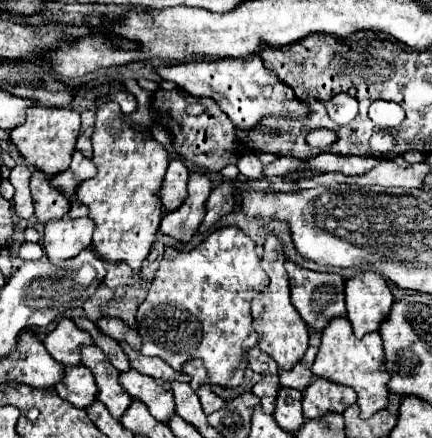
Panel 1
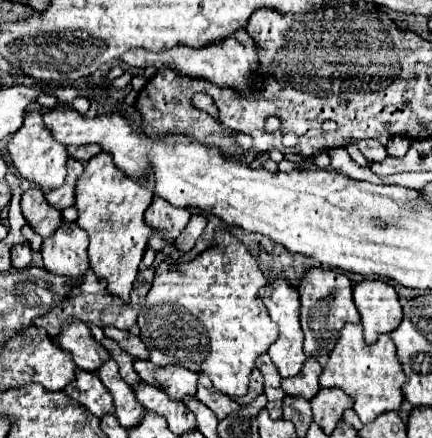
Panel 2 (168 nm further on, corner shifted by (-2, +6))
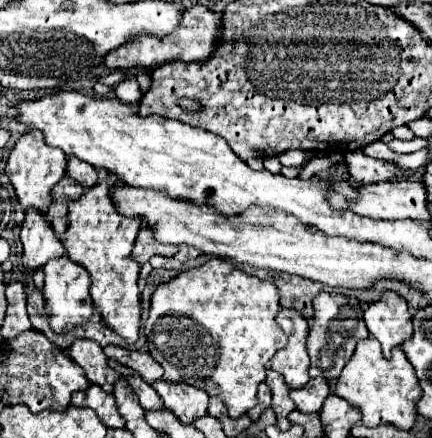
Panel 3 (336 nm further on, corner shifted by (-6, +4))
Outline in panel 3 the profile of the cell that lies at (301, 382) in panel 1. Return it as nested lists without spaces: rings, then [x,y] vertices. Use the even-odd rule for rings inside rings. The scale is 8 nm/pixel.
[[[310,379],[304,389],[290,391],[292,401],[302,413],[320,413],[320,407],[324,405],[324,399],[330,395],[330,387],[326,379]]]

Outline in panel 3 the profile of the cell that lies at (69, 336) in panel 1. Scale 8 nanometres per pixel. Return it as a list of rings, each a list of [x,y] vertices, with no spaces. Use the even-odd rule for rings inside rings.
[[[78,339],[68,349],[68,353],[70,359],[84,369],[90,383],[102,387],[106,393],[114,391],[114,385],[120,379],[120,375],[116,375],[116,371],[108,365],[108,357],[104,355],[102,347],[96,341]]]

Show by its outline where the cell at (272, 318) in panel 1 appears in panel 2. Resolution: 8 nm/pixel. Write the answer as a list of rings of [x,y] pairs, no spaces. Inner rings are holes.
[[[284,275],[276,277],[274,281],[270,281],[264,289],[260,289],[260,297],[264,301],[264,305],[268,307],[268,313],[272,317],[272,321],[280,327],[280,337],[276,339],[276,343],[270,345],[268,349],[268,355],[272,357],[274,365],[278,367],[278,373],[282,377],[294,377],[300,373],[302,369],[302,363],[306,359],[304,355],[304,347],[302,347],[302,341],[304,341],[304,335],[302,335],[302,329],[300,329],[300,319],[298,319],[298,307],[300,307],[300,301],[298,301],[298,291],[296,287],[292,287],[288,283],[288,279]]]

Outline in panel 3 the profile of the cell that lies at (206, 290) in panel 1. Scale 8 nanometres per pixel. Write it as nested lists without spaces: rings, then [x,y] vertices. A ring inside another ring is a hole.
[[[210,259],[202,267],[184,271],[172,281],[156,287],[146,321],[148,353],[162,365],[166,381],[204,389],[210,397],[222,399],[228,415],[236,419],[248,409],[256,407],[258,385],[266,379],[268,363],[276,355],[276,351],[286,345],[286,335],[276,323],[278,311],[278,289],[272,283],[246,275],[230,261]]]

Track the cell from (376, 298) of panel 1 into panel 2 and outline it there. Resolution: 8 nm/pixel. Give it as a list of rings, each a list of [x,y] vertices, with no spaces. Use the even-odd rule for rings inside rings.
[[[366,279],[352,287],[354,303],[364,327],[364,341],[374,343],[378,335],[392,333],[402,321],[396,289],[382,279]]]

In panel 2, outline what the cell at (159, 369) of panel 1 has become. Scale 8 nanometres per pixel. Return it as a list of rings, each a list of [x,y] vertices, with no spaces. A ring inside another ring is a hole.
[[[134,359],[134,363],[138,373],[144,373],[140,375],[144,381],[164,389],[172,399],[182,401],[186,395],[196,395],[196,381],[198,381],[196,373],[180,369],[178,365],[166,365],[166,369],[158,369],[150,361]]]

